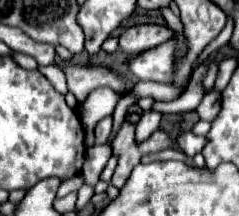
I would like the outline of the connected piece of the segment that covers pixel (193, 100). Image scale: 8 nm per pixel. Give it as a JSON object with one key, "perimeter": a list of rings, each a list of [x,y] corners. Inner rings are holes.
{"perimeter":[[[202,64],[202,66],[194,72],[188,90],[186,90],[180,98],[176,98],[171,102],[155,101],[152,110],[164,114],[178,114],[196,110],[196,106],[200,104],[200,100],[202,100],[202,96],[204,96],[204,88],[202,88],[204,72],[206,72],[206,64]]]}

